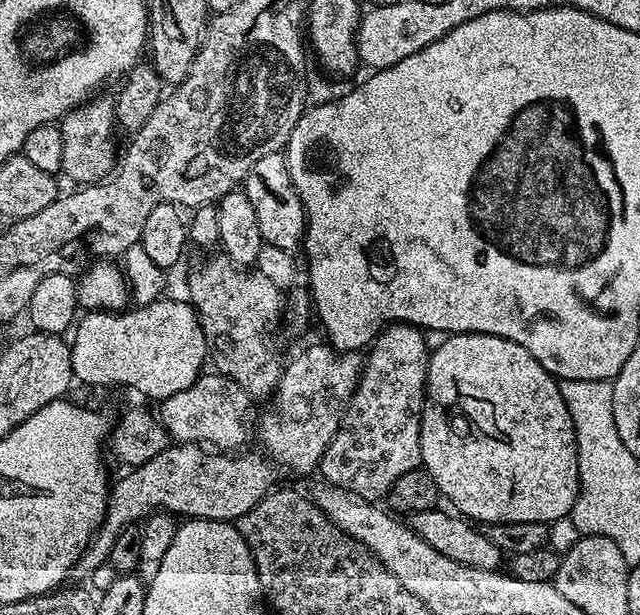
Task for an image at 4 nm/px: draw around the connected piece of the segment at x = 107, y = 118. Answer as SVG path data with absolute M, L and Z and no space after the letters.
M100 96L90 98L84 104L71 109L59 121L63 136L61 172L67 179L74 180L74 185L77 186L97 184L106 179L115 167L115 153L118 148L113 141L113 128L118 127L117 109L110 97L108 100L107 97Z

